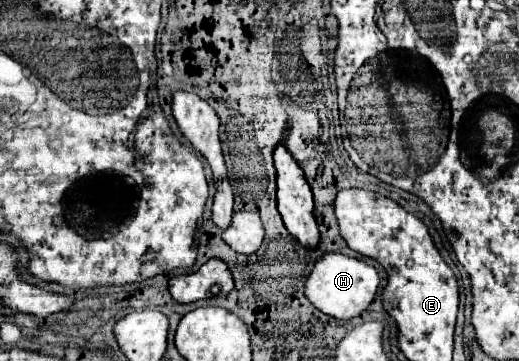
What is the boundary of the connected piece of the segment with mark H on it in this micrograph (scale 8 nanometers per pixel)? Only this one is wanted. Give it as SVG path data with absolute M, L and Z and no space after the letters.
M327 252L315 262L311 274L305 280L305 298L327 316L333 316L337 320L351 320L367 310L367 306L375 298L377 288L379 274L373 266L345 254Z

